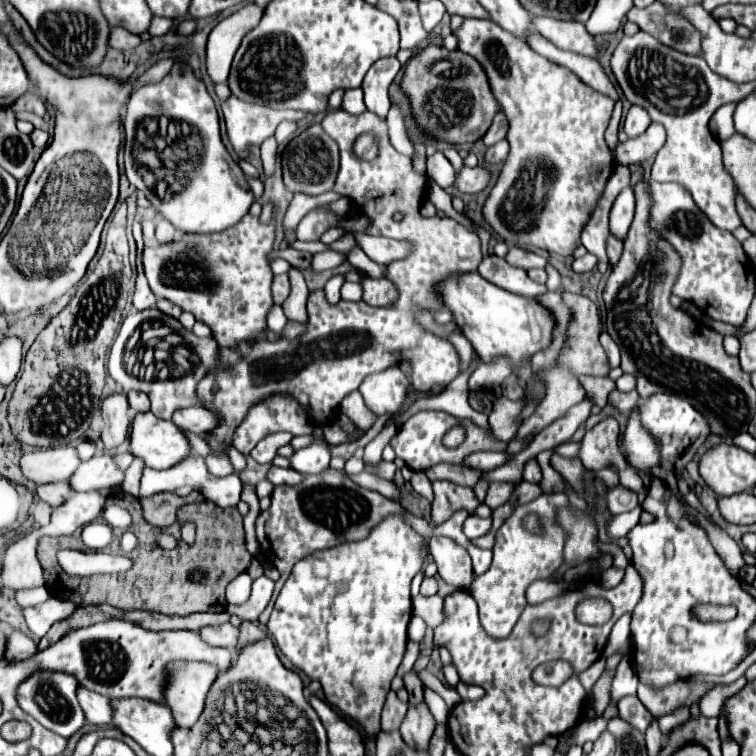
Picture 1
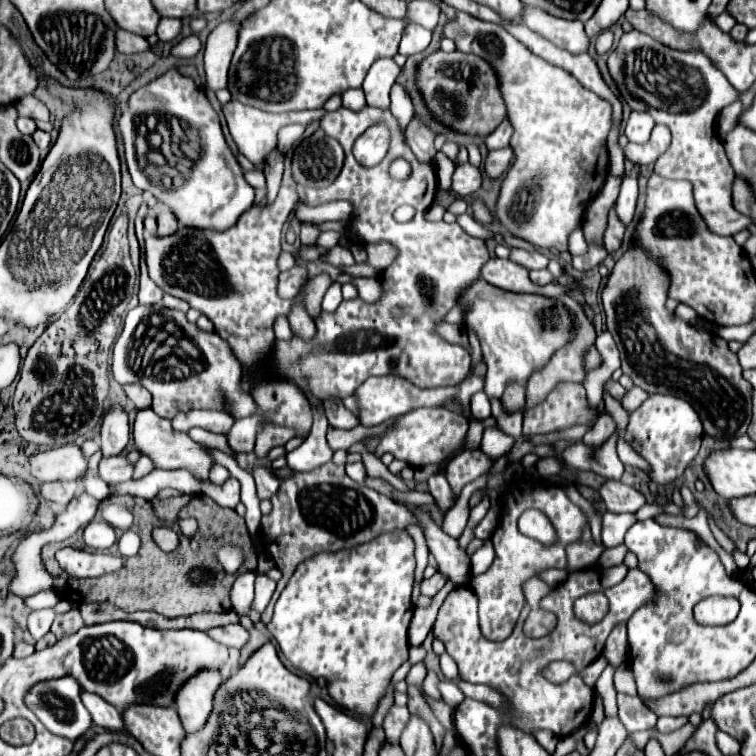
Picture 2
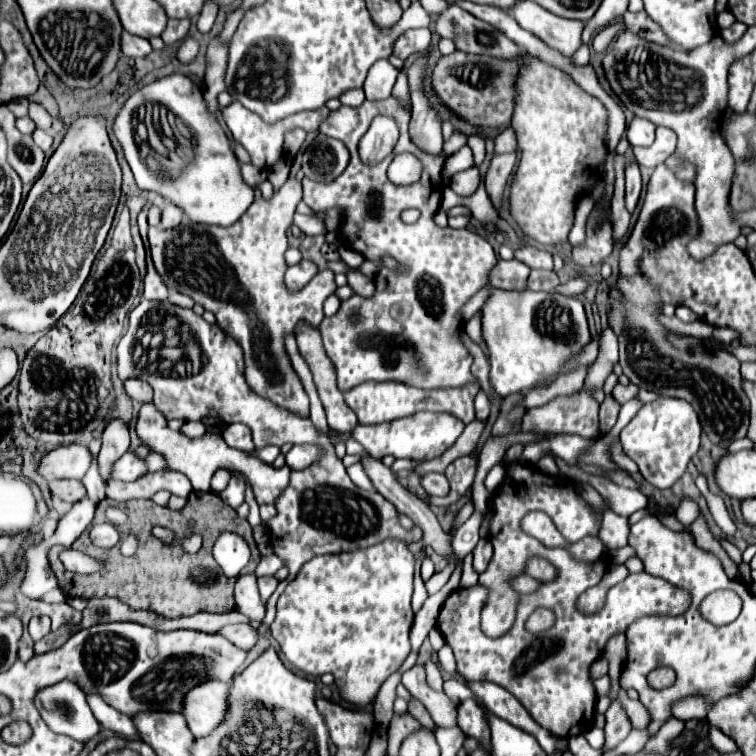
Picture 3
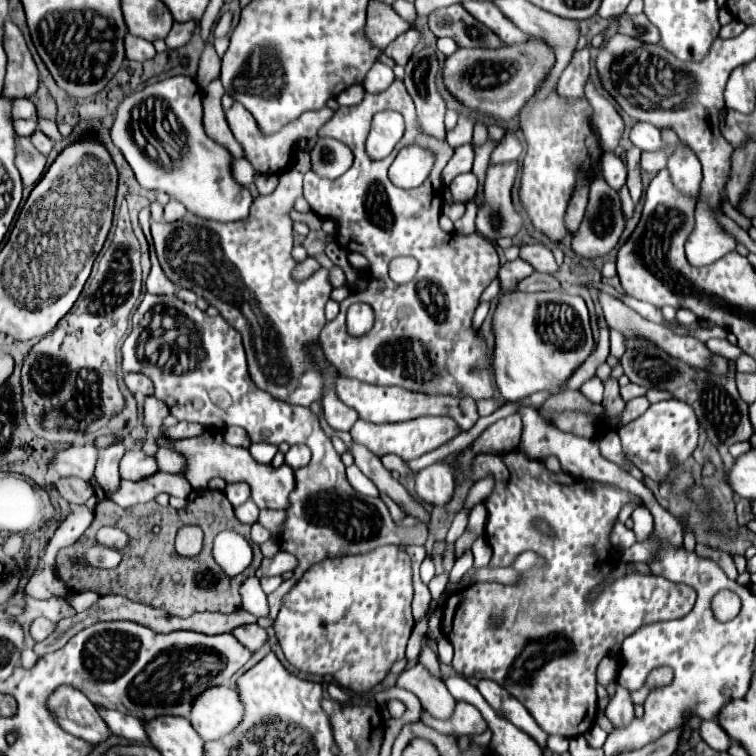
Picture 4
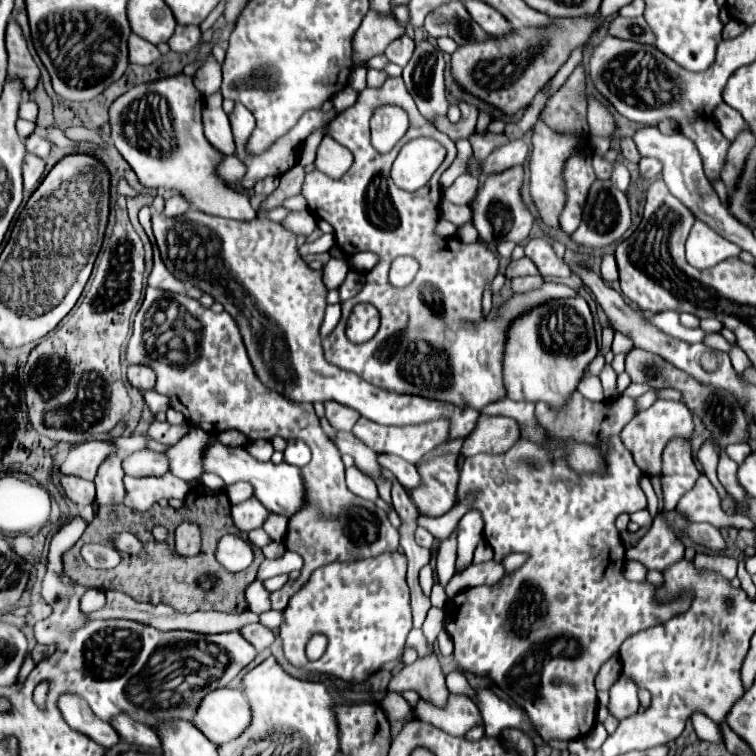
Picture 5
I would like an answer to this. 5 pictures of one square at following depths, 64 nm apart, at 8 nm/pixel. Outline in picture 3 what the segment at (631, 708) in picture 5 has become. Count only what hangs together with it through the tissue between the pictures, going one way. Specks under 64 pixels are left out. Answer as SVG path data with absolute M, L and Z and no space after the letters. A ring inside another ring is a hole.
M612 702L610 708L606 710L606 726L604 726L604 746L602 746L602 754L608 754L610 750L614 750L630 732L630 722L624 714L624 710L620 708L618 702Z

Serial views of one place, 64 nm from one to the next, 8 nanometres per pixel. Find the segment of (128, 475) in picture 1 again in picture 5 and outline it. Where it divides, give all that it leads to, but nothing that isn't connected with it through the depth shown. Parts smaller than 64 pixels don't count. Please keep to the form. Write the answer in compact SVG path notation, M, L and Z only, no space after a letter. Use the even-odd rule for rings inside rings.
M202 430L188 438L184 442L178 442L174 448L168 448L166 456L168 456L169 470L174 476L184 478L186 482L194 482L200 474L202 450L208 446L210 440L208 434L204 434Z

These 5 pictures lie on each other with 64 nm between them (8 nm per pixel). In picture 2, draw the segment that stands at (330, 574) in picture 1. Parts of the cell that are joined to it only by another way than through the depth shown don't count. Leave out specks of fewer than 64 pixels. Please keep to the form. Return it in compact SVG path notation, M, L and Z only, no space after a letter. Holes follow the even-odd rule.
M390 530L390 532L382 532L380 536L376 536L374 540L366 542L366 544L358 544L354 548L342 548L336 552L320 552L304 562L298 564L296 572L292 574L292 578L288 580L286 588L282 590L276 606L274 606L274 616L268 622L268 632L274 636L274 640L278 642L282 654L294 664L294 668L302 670L304 674L312 676L312 678L324 678L326 680L326 688L328 688L328 696L340 704L342 708L358 714L358 716L368 716L372 718L380 700L386 696L392 674L408 660L408 624L412 620L412 584L414 584L414 568L416 568L416 560L414 560L414 540L408 534L408 530Z

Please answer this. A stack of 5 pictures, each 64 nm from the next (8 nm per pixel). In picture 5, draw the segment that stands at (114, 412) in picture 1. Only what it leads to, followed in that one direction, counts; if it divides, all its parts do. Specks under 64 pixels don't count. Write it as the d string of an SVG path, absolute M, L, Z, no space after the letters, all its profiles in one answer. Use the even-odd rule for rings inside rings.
M118 452L110 454L98 468L96 474L96 504L120 504L124 496L124 472L122 472L122 456Z

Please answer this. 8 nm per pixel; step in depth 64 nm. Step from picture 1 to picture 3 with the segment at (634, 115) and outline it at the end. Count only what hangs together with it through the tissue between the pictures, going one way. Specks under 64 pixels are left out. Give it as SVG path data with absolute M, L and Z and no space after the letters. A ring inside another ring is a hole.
M634 116L626 128L626 138L632 146L650 146L654 142L654 124L646 118Z

